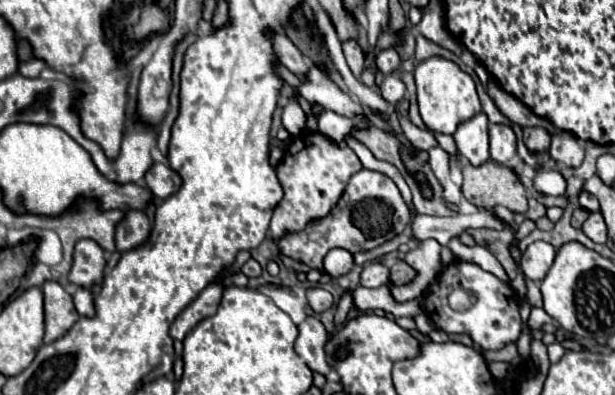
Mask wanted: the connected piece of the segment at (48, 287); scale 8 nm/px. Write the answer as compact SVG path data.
M46 281L42 285L44 293L44 311L46 311L46 335L44 343L52 343L60 339L80 315L74 309L72 297L64 291L58 281Z

